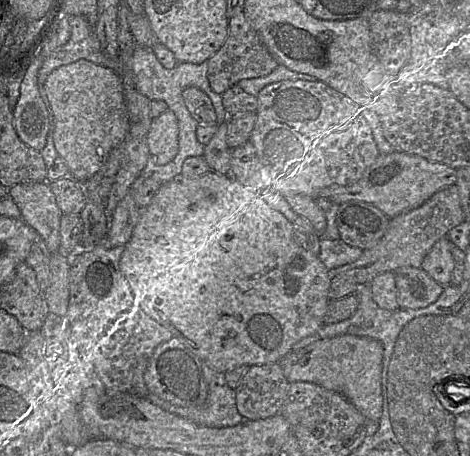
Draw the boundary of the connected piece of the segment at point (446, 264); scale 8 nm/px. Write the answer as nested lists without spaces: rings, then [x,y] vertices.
[[[448,236],[439,239],[432,246],[420,267],[442,286],[450,284],[454,261]]]

